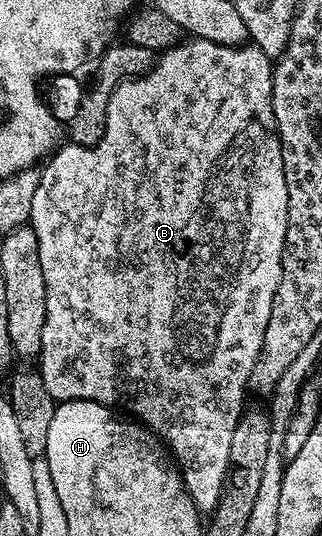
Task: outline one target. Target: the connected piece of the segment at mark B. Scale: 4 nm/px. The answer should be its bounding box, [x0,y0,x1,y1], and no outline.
[29,39,287,515]

